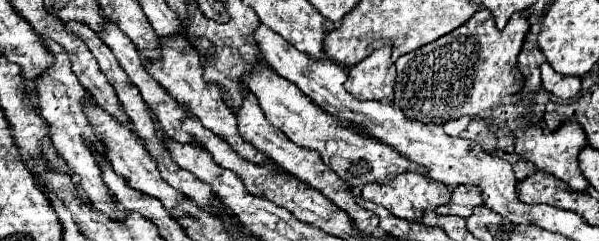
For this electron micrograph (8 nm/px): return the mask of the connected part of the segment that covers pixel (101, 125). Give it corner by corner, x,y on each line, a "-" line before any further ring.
87,101
87,115
91,117
91,125
95,125
95,131
99,133
101,141
107,143
107,159
111,161
113,165
113,171
123,177
127,181
127,185
131,185
133,189
137,189
139,193
145,193
149,197
155,197
163,203
163,207
173,215
173,209
185,201
187,197
183,193
179,193
177,189
173,189
171,185
167,185
161,175
159,175
159,169
155,165
155,159
145,151
143,147
143,141
139,137
135,137
135,133
131,133
131,127
129,125
119,125
115,119
107,117
107,113
103,113
103,109
99,109
97,105
89,103

